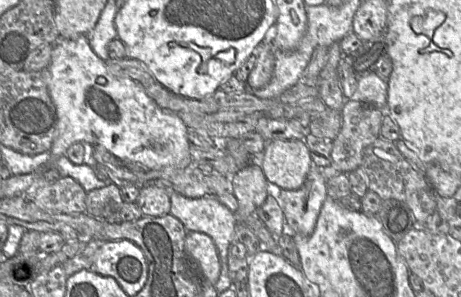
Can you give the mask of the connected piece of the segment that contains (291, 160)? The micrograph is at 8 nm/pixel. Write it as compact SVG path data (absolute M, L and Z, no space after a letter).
M272 140L258 161L268 182L296 190L306 181L311 155L304 140Z

